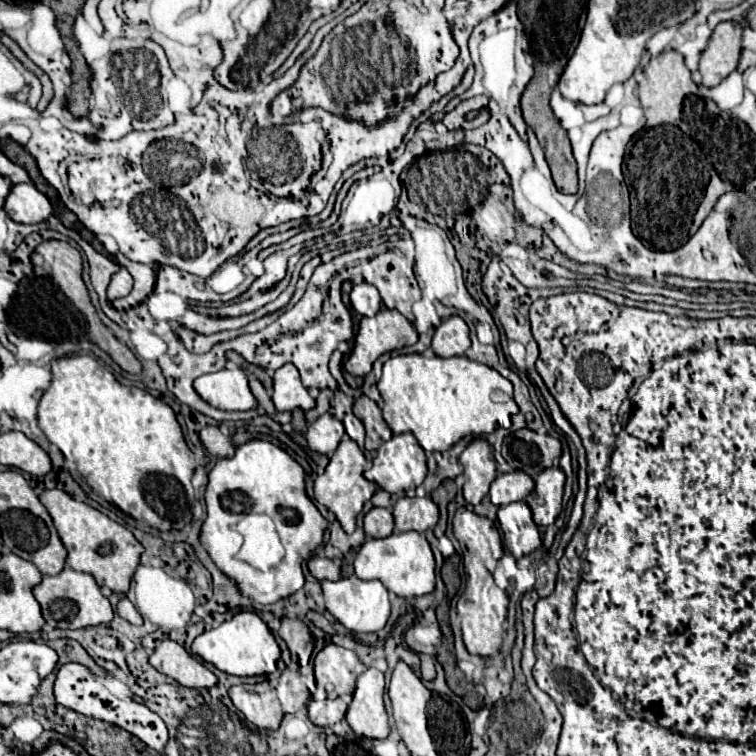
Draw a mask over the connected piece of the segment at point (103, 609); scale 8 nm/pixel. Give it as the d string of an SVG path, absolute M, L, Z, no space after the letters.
M62 569L58 575L44 575L42 583L34 587L34 597L42 607L42 617L50 627L56 629L84 629L90 625L106 625L112 621L112 605L100 593L94 577L88 573L78 573L74 569Z

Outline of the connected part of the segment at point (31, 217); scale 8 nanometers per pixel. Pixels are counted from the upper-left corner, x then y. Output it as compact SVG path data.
M32 183L12 185L4 209L12 221L24 225L42 223L52 215L50 201Z

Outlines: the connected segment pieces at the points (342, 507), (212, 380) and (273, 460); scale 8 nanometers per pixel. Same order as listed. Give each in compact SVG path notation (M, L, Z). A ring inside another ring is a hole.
M344 435L336 453L332 455L324 475L320 475L316 481L314 481L314 497L318 503L322 503L326 509L330 509L336 519L340 521L342 529L346 533L352 533L354 531L354 525L356 525L356 517L358 513L362 511L362 505L370 499L377 491L378 486L374 482L366 481L364 479L364 469L366 469L366 457L364 453L358 449L358 445L348 437Z
M224 367L216 373L202 375L194 381L194 389L216 409L248 411L258 407L248 385L248 375L240 367Z
M252 439L236 447L234 457L222 457L212 467L204 497L206 497L208 517L202 525L200 543L208 551L212 561L228 577L236 579L242 595L262 605L270 605L276 603L278 599L296 593L304 585L302 561L322 543L322 535L328 523L306 495L304 469L284 449L262 439ZM236 491L246 493L246 497L250 497L252 503L250 513L266 513L276 523L278 535L282 537L282 561L272 569L256 569L246 561L240 561L234 553L234 545L226 545L226 529L230 529L230 525L234 525L234 521L242 517L244 509L242 505L238 505L240 507L238 511L232 501L232 493Z

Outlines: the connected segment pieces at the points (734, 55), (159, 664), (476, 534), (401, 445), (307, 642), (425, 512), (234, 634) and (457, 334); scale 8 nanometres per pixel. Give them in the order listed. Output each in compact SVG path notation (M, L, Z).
M724 21L716 25L708 47L700 57L700 73L704 87L716 87L738 67L742 51L742 31L744 27L736 21Z
M164 639L154 653L150 655L150 665L156 667L160 673L172 677L178 683L186 683L190 677L188 687L192 689L202 689L202 687L214 687L216 685L216 675L202 665L202 661L194 659L180 643Z
M460 507L454 515L454 537L462 547L466 589L458 599L458 615L462 619L464 645L470 655L490 657L502 647L502 623L508 611L508 595L494 581L492 570L503 556L502 538L495 523L487 517L478 517L476 513Z
M412 433L392 435L380 445L368 475L388 493L416 489L426 477L424 449Z
M282 619L278 635L286 641L290 655L292 655L292 663L302 671L310 665L310 657L312 657L312 649L314 649L314 637L310 633L310 629L300 621L300 619Z
M400 497L392 511L400 531L422 533L438 523L438 507L430 497Z
M240 611L230 621L224 621L222 625L198 635L192 643L192 653L206 663L212 663L216 669L238 677L274 673L276 661L280 659L280 647L274 635L254 611Z
M450 315L448 319L444 319L432 339L434 353L438 357L456 357L464 355L468 347L470 347L470 337L464 319L460 319L458 315Z

